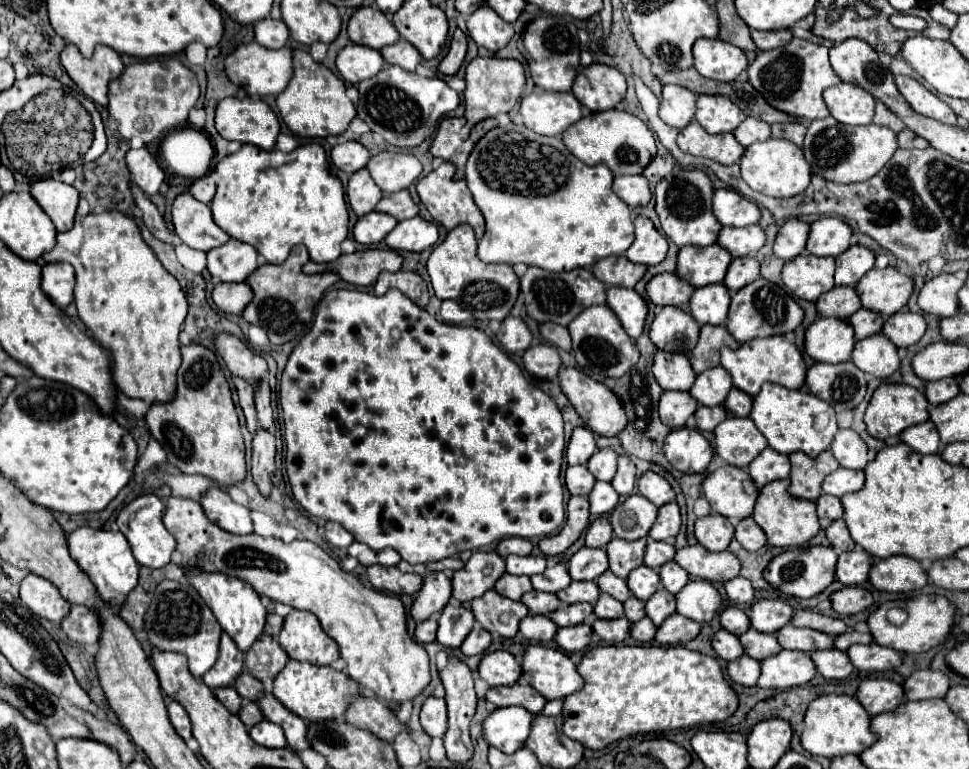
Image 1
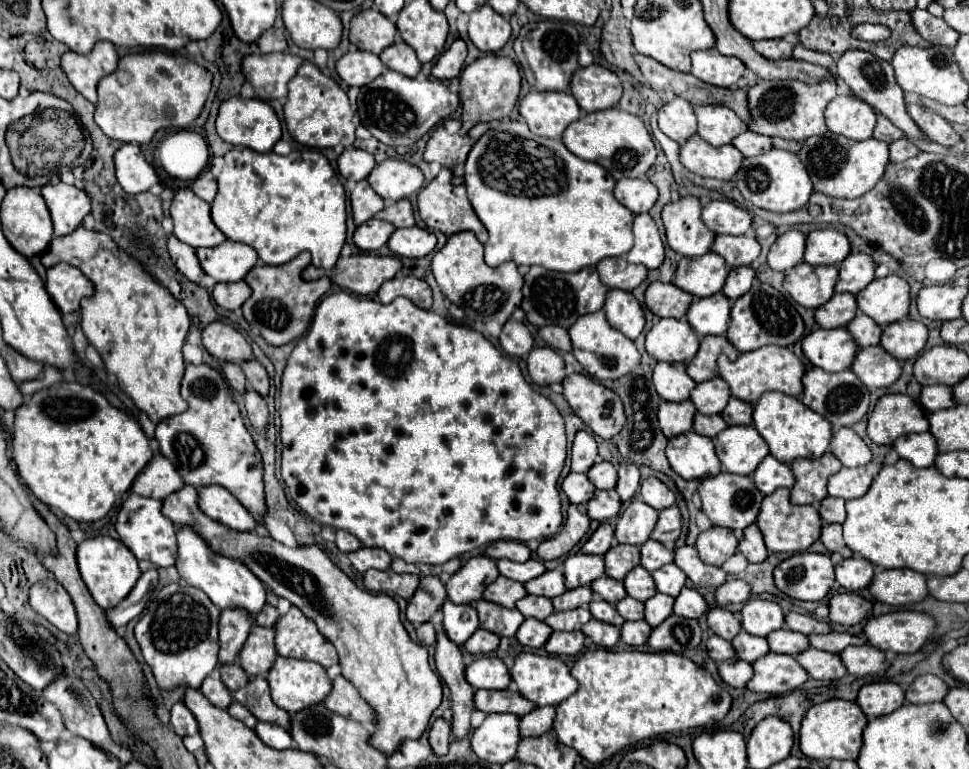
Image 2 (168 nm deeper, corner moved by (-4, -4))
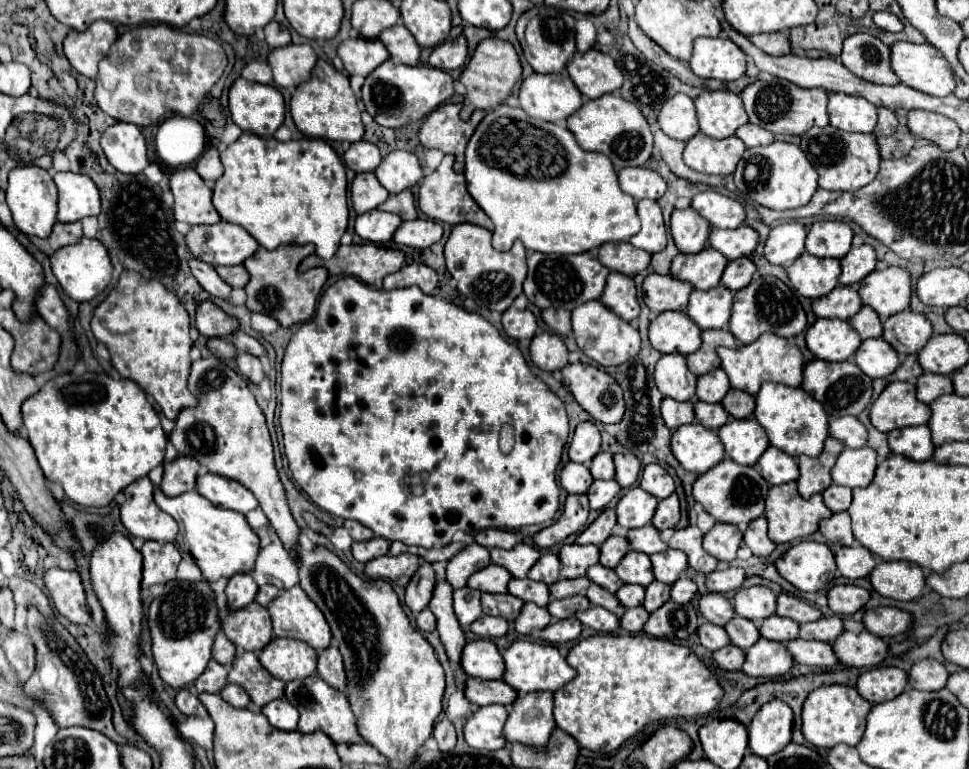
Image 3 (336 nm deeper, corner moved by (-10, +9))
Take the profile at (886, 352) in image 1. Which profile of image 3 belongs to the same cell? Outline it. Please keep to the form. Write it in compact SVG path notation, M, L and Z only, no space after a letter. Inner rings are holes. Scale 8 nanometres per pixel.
M882 338L864 340L860 344L860 348L856 350L852 360L872 380L890 376L900 364L900 358L898 358L896 350L888 342L884 342Z

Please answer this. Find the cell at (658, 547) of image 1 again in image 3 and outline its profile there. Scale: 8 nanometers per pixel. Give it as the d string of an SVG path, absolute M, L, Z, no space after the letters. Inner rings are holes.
M646 524L646 526L642 526L642 528L628 530L626 538L628 538L630 548L636 550L636 552L656 554L656 552L660 552L660 550L666 550L666 544L660 540L658 530L656 530L652 524ZM646 550L650 550L650 552L646 552ZM654 550L656 550L656 552L654 552Z

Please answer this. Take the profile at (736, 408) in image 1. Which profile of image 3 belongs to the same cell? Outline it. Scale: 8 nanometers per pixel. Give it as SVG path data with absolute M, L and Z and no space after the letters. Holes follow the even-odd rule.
M730 390L724 400L722 406L726 408L726 412L732 418L750 418L754 412L754 396L744 394L740 390Z

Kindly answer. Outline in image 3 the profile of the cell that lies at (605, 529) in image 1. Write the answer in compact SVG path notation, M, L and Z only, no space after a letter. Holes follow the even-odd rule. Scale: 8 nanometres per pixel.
M606 508L606 510L602 510L602 514L576 538L576 542L578 542L578 544L602 544L602 542L610 536L614 524L616 524L616 512L614 512L612 508Z

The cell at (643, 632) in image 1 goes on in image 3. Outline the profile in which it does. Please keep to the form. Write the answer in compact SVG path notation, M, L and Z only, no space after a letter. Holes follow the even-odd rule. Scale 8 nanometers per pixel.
M636 606L636 608L628 608L620 620L620 626L632 634L642 632L644 622L648 620L648 612L644 610L644 606Z

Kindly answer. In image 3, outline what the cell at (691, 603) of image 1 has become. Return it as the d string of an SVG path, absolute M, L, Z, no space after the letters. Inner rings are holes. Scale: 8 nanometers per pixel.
M682 576L682 578L678 578L678 580L672 584L670 600L672 600L672 602L678 602L678 604L688 604L688 602L694 598L696 592L698 592L696 584L694 584L690 578Z

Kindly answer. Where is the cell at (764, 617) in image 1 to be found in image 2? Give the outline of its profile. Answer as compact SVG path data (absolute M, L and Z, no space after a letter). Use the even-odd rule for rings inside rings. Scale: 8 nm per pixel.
M762 599L748 601L740 611L742 629L758 637L768 637L772 631L782 629L784 617L786 617L784 609L778 603L762 601Z

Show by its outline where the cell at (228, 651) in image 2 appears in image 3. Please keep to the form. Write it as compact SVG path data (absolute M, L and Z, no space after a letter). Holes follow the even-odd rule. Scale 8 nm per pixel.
M248 572L234 574L226 586L228 606L230 608L242 608L256 598L256 592L258 592L258 584L254 582L252 574L248 574Z

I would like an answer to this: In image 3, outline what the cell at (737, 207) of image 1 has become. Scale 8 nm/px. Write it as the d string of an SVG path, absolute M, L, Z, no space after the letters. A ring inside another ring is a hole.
M706 190L692 198L692 208L712 226L712 228L738 228L744 222L744 204L722 196L718 192Z

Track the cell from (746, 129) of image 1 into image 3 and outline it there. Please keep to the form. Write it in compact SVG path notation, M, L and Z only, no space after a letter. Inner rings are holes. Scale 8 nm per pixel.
M744 124L744 126L740 126L740 130L736 130L736 136L738 136L748 148L762 146L762 144L770 144L770 142L774 140L774 134L772 134L772 132L762 130L760 126L754 126L754 124Z

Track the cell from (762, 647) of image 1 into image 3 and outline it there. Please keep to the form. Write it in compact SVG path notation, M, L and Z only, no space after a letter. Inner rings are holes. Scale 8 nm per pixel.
M734 616L726 626L724 630L728 632L728 638L734 646L746 650L748 646L752 646L758 638L760 638L760 632L756 628L756 624L752 620L746 620L746 618L740 618L740 616Z

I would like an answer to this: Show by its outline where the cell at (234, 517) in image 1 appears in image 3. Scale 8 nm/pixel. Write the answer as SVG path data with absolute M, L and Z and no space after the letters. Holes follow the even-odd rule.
M210 472L200 474L196 478L196 492L202 494L212 504L220 508L236 510L240 514L246 514L258 506L256 496L248 488L244 488L240 482L228 480L224 476L210 474Z

